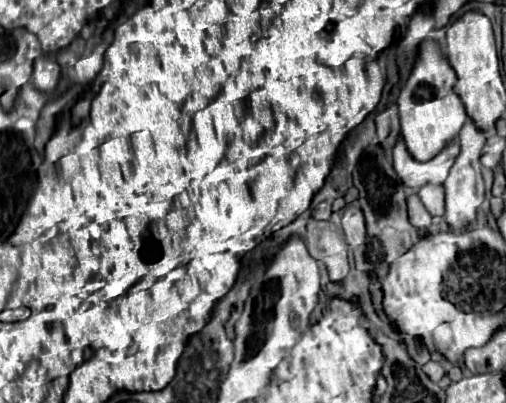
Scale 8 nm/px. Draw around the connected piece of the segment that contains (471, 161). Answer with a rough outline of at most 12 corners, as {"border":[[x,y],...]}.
{"border":[[472,120],[444,182],[452,230],[476,222],[484,202],[480,152],[486,134]]}

